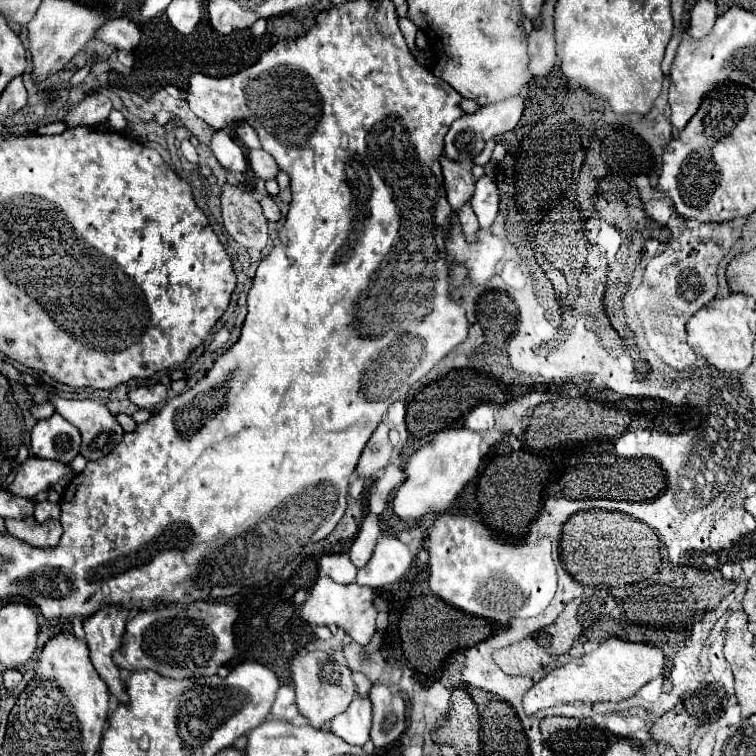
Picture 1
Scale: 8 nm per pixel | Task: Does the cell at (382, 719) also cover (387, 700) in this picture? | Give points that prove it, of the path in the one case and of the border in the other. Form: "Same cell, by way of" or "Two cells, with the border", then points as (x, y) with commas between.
Same cell, by way of (380, 708)

